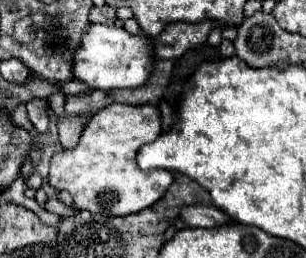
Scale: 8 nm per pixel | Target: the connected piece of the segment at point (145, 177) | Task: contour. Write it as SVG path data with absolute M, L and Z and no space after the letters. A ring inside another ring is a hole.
M111 103L105 109L97 111L89 117L79 143L73 149L61 149L51 159L49 169L49 187L55 191L69 191L73 197L73 205L81 211L91 211L93 215L131 215L137 213L149 205L153 205L157 199L163 197L167 187L173 181L173 175L165 169L155 169L149 173L143 173L135 163L135 153L141 145L151 143L161 133L161 119L159 109L155 105L123 105L123 103Z

